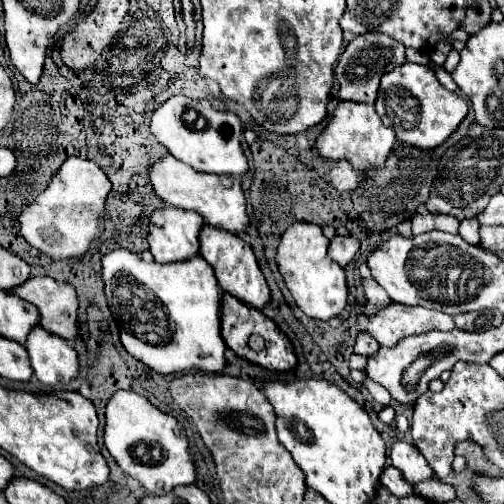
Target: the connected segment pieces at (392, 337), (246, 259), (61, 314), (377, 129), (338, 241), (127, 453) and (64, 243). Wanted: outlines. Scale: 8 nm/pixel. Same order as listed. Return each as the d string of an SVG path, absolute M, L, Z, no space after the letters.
M391 304L369 318L367 332L377 338L381 346L395 346L401 338L427 330L453 330L453 318L443 312L427 310L423 306Z
M203 226L201 232L201 256L213 266L215 276L219 280L219 286L223 292L239 298L241 302L245 302L247 306L255 308L255 310L263 310L269 300L271 300L271 290L267 286L267 280L255 260L255 254L251 250L251 246L235 234L223 232L219 228L211 228L211 226Z
M35 276L35 278L27 280L25 284L21 284L19 288L15 288L13 294L39 308L41 328L45 328L47 332L57 334L65 340L75 340L79 336L79 318L77 318L79 298L77 298L77 292L71 284L57 282L55 278L49 278L49 276Z
M349 100L337 102L333 110L333 118L315 140L315 148L319 156L331 162L347 160L353 166L353 170L359 174L365 174L369 168L377 168L377 170L383 168L393 150L393 144L395 144L395 130L383 126L373 104L349 102Z
M335 236L329 244L329 256L345 268L359 252L359 246L361 242L355 236Z
M119 390L107 402L105 416L107 424L103 442L109 454L119 468L139 480L147 492L163 496L177 486L189 486L197 480L197 466L193 462L189 442L183 442L179 432L183 426L171 414L161 412L147 398L131 390Z
M79 156L67 158L61 170L51 178L49 188L19 216L23 238L53 260L81 258L103 232L103 212L109 192L111 180L93 160Z

